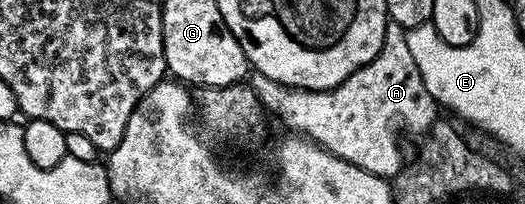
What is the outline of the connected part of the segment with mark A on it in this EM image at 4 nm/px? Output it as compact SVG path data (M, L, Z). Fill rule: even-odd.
M389 23L382 50L369 64L350 74L350 78L346 78L346 82L342 82L337 88L325 92L311 92L305 88L291 88L282 82L274 82L274 78L266 78L259 74L251 77L250 86L260 103L271 115L273 112L288 127L289 133L314 140L327 152L333 152L338 158L367 172L373 172L376 176L395 178L402 171L396 127L399 124L417 124L421 130L424 130L435 124L438 119L436 113L438 105L430 90L426 90L426 82L422 82L422 74L418 74L418 65L410 54L410 46L406 46L405 31L402 26Z

